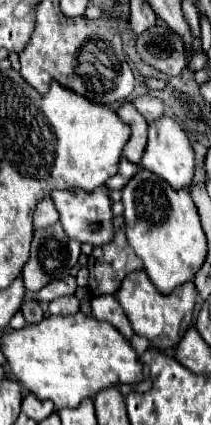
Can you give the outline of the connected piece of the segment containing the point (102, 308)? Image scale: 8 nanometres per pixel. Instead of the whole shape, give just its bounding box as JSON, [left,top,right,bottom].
[91,295,133,339]

